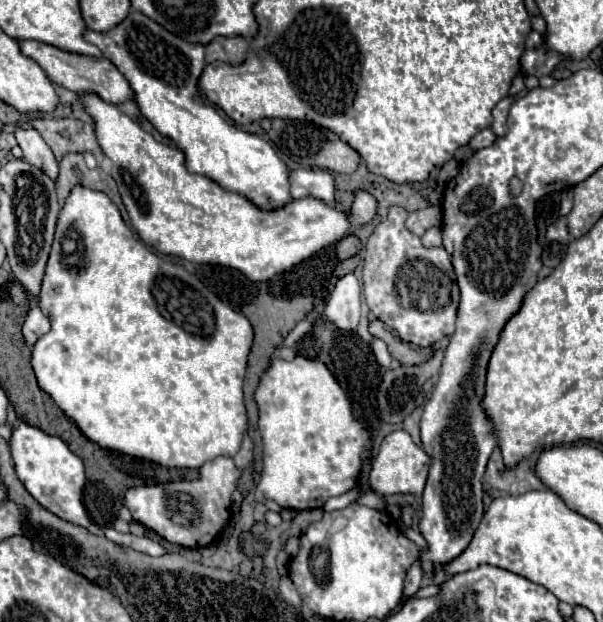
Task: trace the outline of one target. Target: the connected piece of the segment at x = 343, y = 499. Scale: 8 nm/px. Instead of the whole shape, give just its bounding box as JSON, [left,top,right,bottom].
[323,488,359,512]

